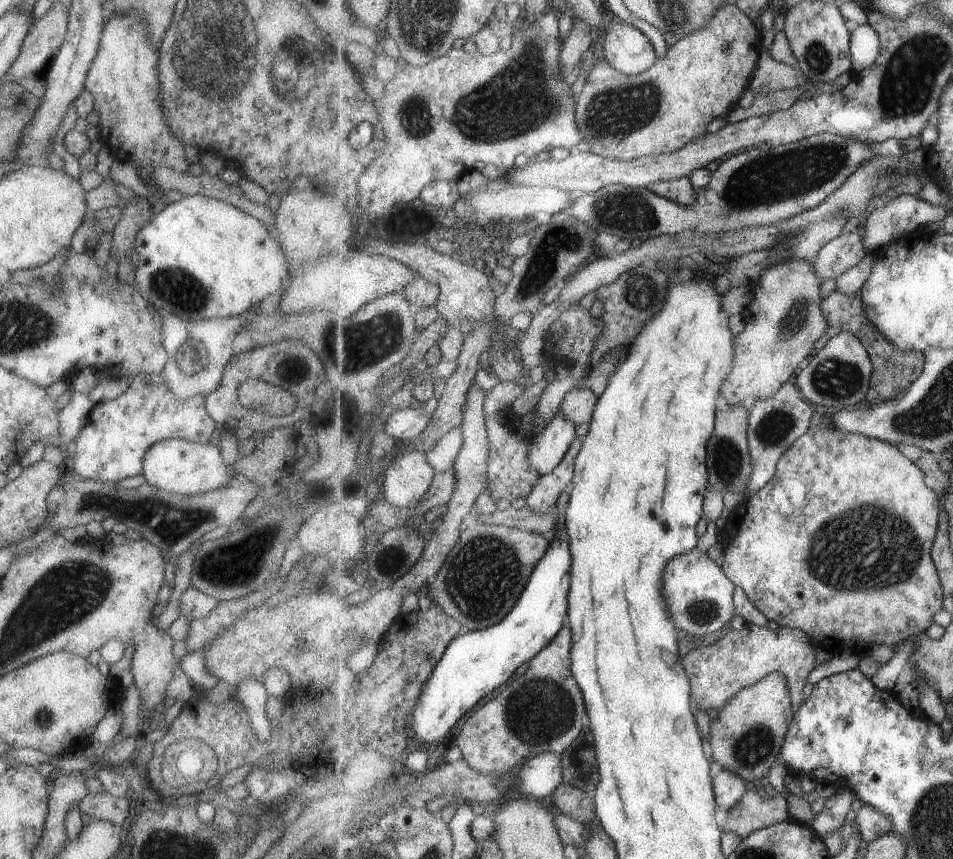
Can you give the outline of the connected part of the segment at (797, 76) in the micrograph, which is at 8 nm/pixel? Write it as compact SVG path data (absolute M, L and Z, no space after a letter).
M765 48L761 50L757 67L748 80L747 89L751 89L755 95L767 95L783 89L793 90L810 81L796 68L775 60L770 50Z

